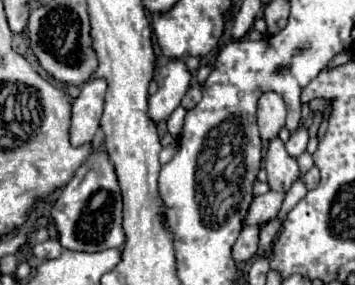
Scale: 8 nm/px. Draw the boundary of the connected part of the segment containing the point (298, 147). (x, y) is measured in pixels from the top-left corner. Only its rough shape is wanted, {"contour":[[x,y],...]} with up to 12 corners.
{"contour":[[300,126],[290,140],[286,150],[298,158],[310,140],[308,128]]}

